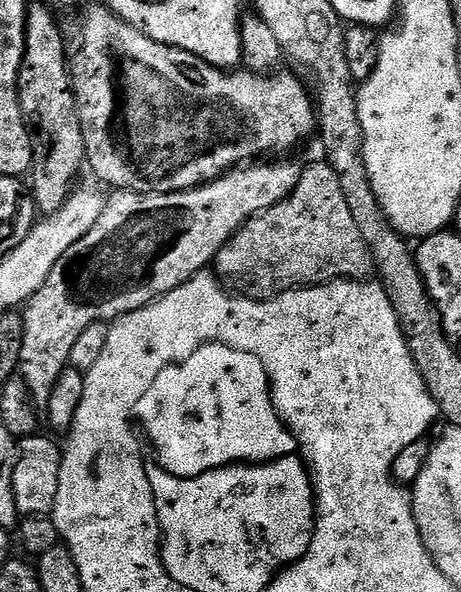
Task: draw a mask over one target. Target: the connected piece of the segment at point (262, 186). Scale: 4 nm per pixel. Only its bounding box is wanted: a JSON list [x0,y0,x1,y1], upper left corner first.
[18,158,301,406]

